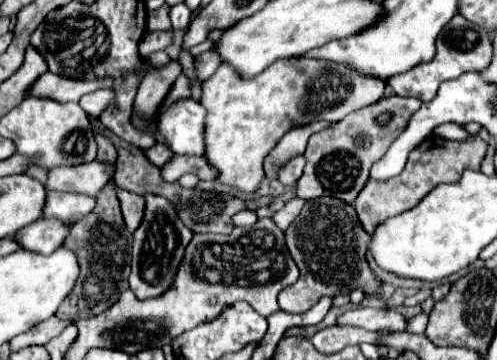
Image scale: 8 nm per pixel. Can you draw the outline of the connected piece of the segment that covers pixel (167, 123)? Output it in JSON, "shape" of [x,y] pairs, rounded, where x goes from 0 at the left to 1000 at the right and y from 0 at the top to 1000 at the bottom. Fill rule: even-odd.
{"shape":[[[390,275],[350,286],[322,325],[322,369],[354,431],[410,431],[414,308]]]}

